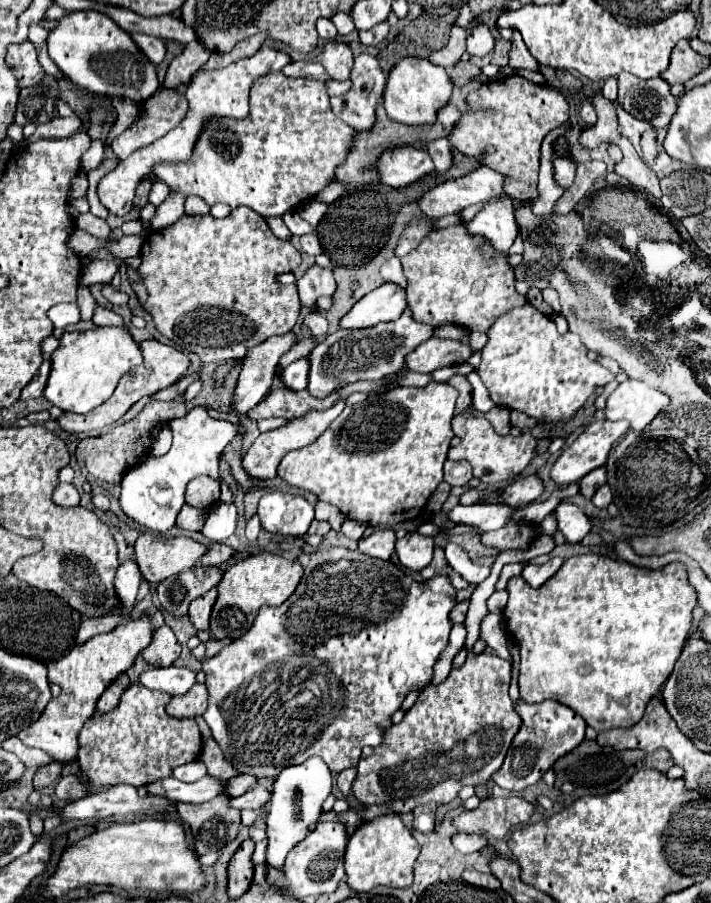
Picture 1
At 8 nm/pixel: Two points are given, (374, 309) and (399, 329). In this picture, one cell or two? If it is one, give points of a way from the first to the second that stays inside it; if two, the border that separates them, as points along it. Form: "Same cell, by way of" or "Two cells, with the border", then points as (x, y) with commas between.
Two cells, with the border (340, 329), (370, 329), (384, 322), (398, 320), (407, 307)

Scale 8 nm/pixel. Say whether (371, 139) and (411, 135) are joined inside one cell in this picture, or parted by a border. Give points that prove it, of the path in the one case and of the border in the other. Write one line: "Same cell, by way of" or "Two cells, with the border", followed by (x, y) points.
Same cell, by way of (391, 138)

